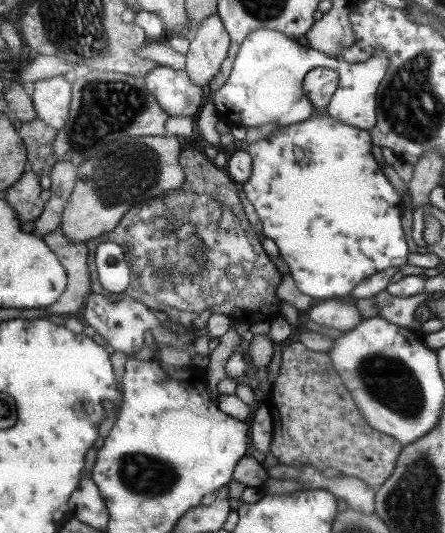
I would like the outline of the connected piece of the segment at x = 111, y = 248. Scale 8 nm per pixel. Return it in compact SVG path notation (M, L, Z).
M102 242L95 248L94 264L97 281L108 292L122 292L131 279L124 253L115 242Z

